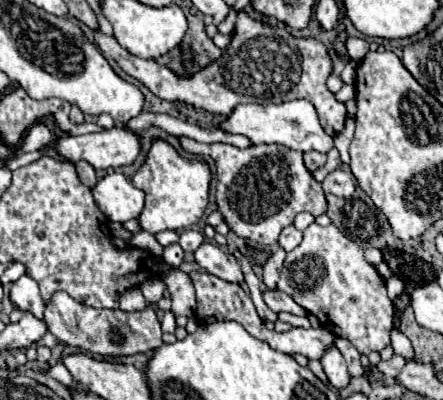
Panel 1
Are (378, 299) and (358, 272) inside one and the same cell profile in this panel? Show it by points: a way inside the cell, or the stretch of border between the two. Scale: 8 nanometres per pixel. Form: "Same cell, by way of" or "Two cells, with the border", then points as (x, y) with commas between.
Same cell, by way of (366, 285)

